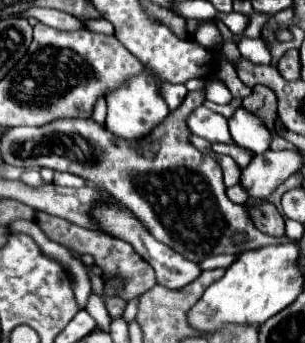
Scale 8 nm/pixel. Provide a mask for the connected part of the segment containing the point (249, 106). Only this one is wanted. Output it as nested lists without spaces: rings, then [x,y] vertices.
[[[257,85],[257,87],[253,87],[253,95],[243,99],[243,109],[253,113],[255,117],[261,117],[263,125],[271,129],[273,119],[275,119],[275,115],[271,115],[271,113],[277,111],[277,97],[271,89]]]

